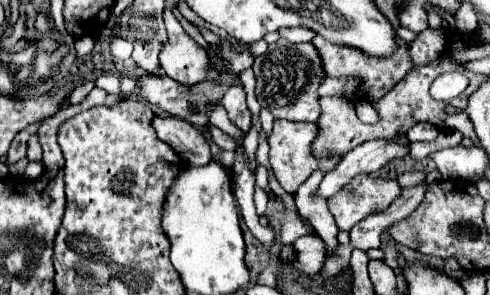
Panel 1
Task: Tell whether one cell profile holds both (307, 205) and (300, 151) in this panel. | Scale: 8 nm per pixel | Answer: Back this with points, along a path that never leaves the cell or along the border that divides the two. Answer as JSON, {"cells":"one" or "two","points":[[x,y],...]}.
{"cells":"two","points":[[294,195],[296,195],[298,188],[312,175],[312,172],[314,172],[314,170],[320,169],[323,170],[325,173]]}

